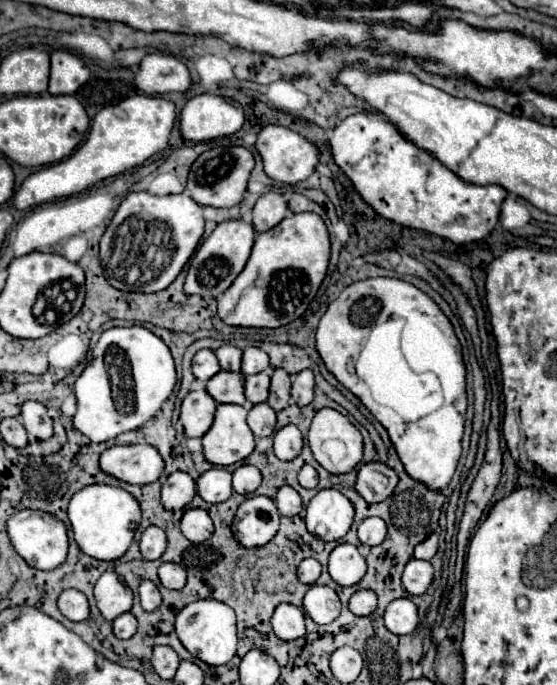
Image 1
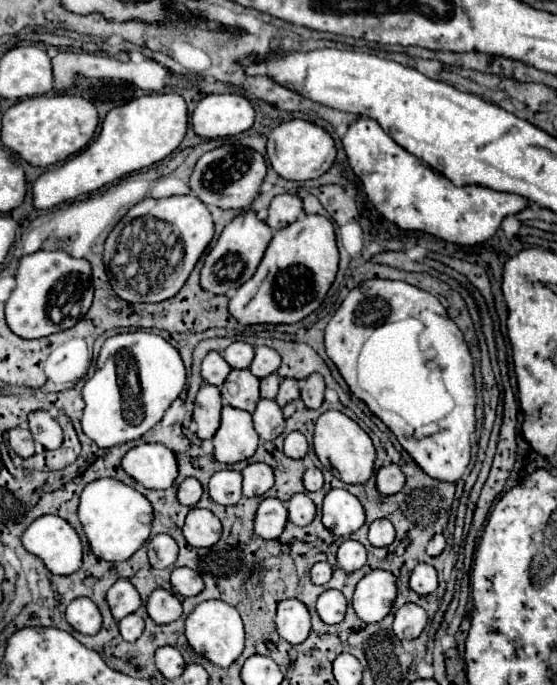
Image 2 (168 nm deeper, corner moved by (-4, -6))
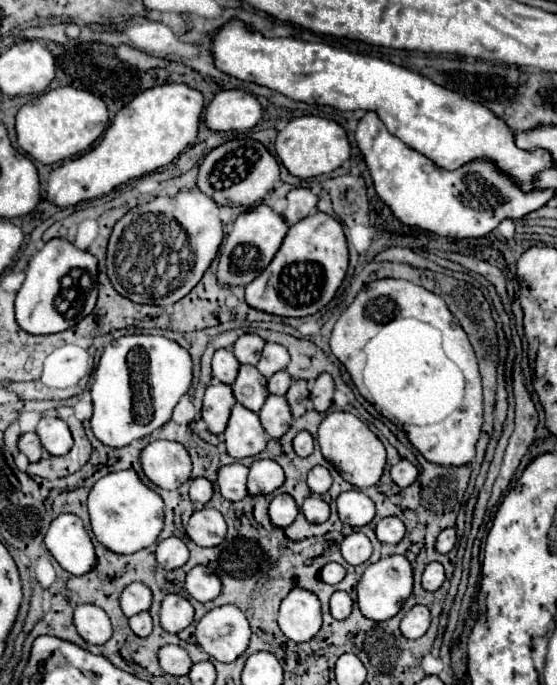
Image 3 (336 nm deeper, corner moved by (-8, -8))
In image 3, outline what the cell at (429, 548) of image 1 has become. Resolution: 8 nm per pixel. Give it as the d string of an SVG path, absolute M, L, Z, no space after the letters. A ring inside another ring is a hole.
M443 529L443 531L439 533L439 537L437 537L435 549L437 549L439 553L449 553L449 551L453 549L453 545L455 545L455 529Z

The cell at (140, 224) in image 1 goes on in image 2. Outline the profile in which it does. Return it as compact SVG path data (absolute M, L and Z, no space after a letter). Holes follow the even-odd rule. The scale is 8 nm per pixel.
M195 195L139 201L105 241L105 267L113 291L129 303L159 303L175 297L211 243L213 233L211 213Z

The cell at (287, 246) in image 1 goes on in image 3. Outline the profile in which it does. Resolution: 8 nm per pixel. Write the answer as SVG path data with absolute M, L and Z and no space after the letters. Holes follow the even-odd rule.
M317 211L289 227L275 259L253 283L245 287L245 301L252 308L279 317L313 315L333 299L345 279L347 265L349 253L341 223Z

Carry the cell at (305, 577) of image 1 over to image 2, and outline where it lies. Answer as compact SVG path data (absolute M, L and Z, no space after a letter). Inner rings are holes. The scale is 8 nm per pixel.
M315 563L311 569L311 581L317 585L325 585L333 575L333 569L329 563Z

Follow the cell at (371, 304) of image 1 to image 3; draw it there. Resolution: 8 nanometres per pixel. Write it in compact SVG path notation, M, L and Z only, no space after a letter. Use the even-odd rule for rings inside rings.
M403 279L373 281L365 285L357 293L353 303L341 313L333 327L329 345L331 353L349 371L359 393L383 417L387 417L387 420L400 429L405 429L411 445L427 461L445 467L461 467L463 463L473 461L475 443L479 439L483 421L481 375L475 351L465 331L439 295ZM423 319L429 319L429 323ZM447 343L451 343L451 353L447 353Z

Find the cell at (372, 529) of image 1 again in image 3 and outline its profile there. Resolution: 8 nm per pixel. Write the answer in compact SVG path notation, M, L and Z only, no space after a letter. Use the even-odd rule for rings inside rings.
M385 517L385 519L381 519L377 523L375 533L377 533L377 539L381 543L393 543L395 545L395 543L399 543L403 539L405 525L397 517Z

